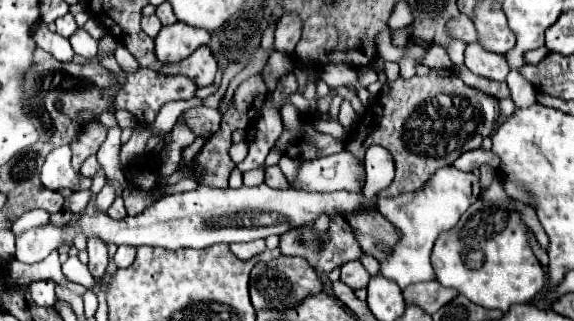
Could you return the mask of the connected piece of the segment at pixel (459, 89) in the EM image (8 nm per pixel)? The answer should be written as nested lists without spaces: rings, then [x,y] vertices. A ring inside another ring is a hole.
[[[431,69],[425,77],[413,77],[409,81],[397,79],[391,83],[389,95],[379,95],[375,105],[367,107],[367,113],[357,121],[355,133],[347,139],[345,149],[349,149],[355,157],[363,159],[365,149],[369,145],[383,145],[389,153],[393,153],[395,159],[395,179],[393,183],[381,191],[379,195],[399,195],[405,191],[417,191],[425,185],[425,181],[445,165],[453,165],[453,161],[477,147],[481,147],[481,141],[493,133],[493,125],[499,117],[499,105],[497,99],[467,87],[453,71],[445,69]]]

